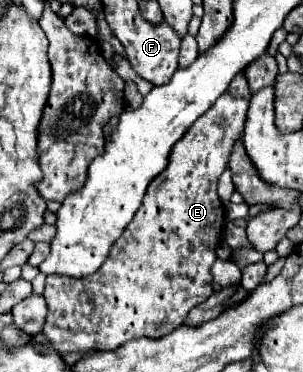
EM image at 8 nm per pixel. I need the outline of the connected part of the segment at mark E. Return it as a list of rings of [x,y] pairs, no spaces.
[[[240,71],[232,79],[230,87],[216,99],[212,109],[200,115],[184,133],[180,143],[172,147],[168,167],[152,181],[140,211],[136,211],[132,223],[128,223],[124,233],[114,241],[108,259],[96,273],[84,279],[74,279],[68,275],[46,277],[44,297],[48,303],[48,319],[42,331],[52,345],[62,349],[62,353],[80,349],[118,349],[130,339],[164,337],[180,327],[188,313],[212,295],[210,267],[216,261],[216,249],[222,241],[222,227],[226,219],[216,185],[218,177],[228,167],[234,143],[244,135],[250,99],[252,91],[248,87],[248,79],[244,71]]]

